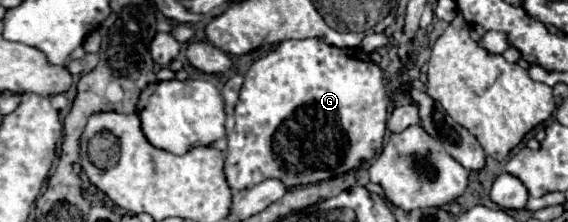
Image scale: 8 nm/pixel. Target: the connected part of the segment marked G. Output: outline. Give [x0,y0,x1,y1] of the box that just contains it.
[224,37,390,189]

